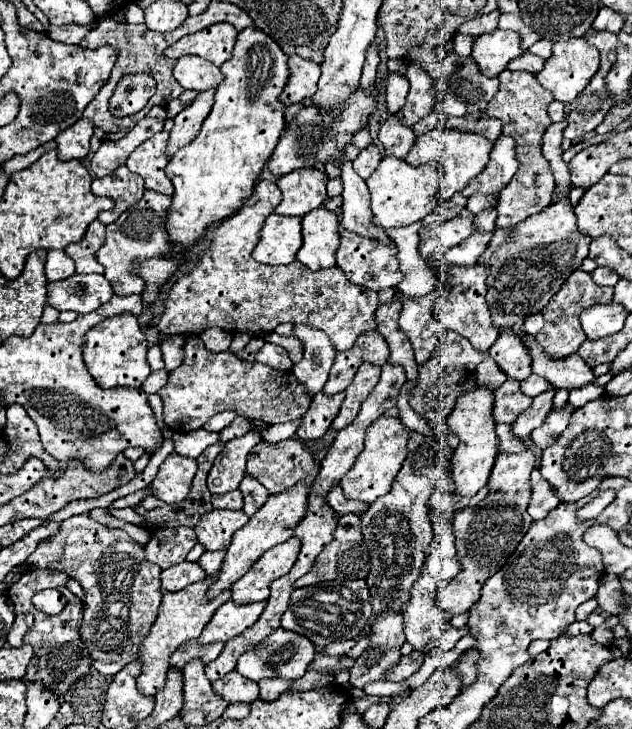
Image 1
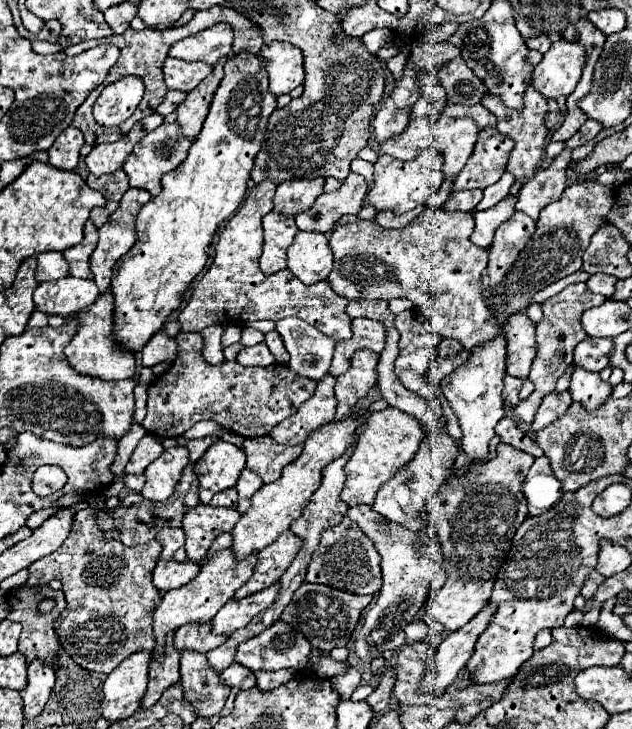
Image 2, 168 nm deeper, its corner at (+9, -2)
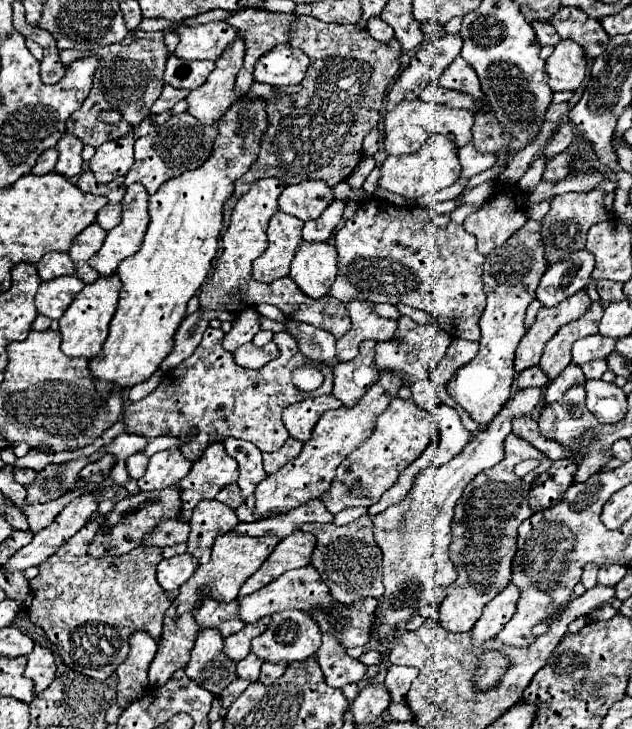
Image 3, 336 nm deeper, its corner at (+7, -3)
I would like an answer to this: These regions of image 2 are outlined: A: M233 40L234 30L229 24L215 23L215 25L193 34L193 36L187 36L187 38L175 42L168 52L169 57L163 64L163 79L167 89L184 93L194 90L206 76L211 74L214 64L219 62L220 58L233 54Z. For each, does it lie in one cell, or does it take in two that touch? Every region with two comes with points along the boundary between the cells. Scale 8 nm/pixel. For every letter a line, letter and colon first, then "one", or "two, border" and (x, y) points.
A: two, border (169, 57), (205, 61), (212, 66)

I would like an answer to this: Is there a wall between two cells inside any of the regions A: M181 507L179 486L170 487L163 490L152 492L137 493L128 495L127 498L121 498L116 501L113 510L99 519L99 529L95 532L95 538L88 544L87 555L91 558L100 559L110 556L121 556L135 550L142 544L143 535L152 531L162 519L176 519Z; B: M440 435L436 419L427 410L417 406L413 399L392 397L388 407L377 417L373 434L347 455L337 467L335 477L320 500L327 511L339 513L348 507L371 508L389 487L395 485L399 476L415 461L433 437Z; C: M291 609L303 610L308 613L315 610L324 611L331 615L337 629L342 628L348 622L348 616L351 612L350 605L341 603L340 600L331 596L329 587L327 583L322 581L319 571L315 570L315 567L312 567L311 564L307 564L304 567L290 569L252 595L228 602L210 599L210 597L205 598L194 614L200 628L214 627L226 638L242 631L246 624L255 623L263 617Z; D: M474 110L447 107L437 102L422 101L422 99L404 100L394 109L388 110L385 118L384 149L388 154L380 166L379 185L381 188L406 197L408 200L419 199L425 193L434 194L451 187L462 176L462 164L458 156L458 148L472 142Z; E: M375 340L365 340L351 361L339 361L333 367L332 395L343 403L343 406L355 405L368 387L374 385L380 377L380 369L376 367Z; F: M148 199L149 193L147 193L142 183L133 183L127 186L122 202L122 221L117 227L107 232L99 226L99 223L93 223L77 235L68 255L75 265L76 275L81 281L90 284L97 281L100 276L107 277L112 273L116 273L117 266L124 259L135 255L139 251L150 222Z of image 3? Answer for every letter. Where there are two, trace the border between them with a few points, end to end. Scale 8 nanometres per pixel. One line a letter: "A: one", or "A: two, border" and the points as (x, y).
A: one
B: one
C: two, border (238, 599), (238, 615), (246, 623)
D: two, border (458, 147), (444, 134), (435, 132), (414, 152), (402, 155), (388, 155)
E: one
F: two, border (107, 232), (101, 246), (88, 259), (88, 262), (98, 272), (99, 276)

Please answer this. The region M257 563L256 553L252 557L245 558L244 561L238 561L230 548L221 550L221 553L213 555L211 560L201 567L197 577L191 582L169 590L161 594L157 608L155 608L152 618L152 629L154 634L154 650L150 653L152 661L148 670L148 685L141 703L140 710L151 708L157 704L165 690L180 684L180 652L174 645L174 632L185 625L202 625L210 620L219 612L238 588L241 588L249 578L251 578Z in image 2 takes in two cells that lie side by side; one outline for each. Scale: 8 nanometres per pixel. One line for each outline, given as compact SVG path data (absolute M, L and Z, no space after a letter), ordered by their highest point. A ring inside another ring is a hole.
M227 548L226 550L221 550L221 553L213 555L211 560L204 567L201 567L201 571L191 582L181 586L181 588L161 594L161 601L155 608L152 618L154 634L154 650L150 653L152 661L163 661L166 637L170 633L176 632L181 626L202 625L210 622L222 606L228 600L232 600L234 592L251 578L256 563L256 553L252 554L252 557L245 558L244 561L238 561L234 557L232 550Z
M170 633L166 637L163 661L151 661L149 665L147 690L141 699L139 709L146 710L157 704L165 690L180 684L180 681L180 652L174 645L174 633Z

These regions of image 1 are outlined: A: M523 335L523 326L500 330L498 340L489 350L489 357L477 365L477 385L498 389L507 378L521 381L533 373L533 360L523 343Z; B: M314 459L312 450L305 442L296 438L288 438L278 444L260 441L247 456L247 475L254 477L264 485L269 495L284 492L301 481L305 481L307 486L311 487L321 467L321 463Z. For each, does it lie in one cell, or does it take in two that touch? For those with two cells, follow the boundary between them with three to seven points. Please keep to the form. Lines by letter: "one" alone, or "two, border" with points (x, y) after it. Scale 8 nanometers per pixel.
A: two, border (489, 357), (497, 367), (507, 377)
B: one

